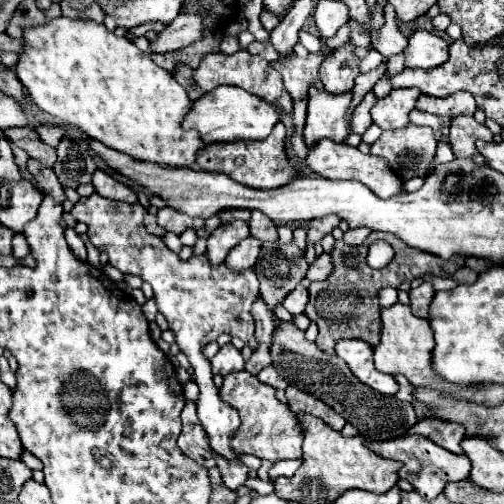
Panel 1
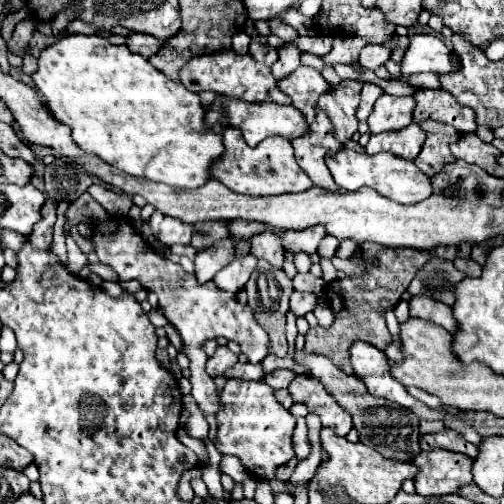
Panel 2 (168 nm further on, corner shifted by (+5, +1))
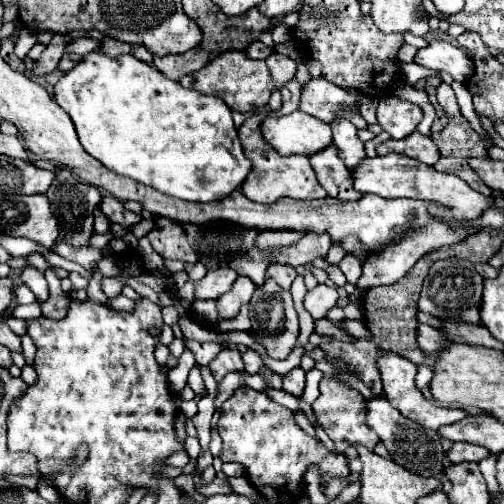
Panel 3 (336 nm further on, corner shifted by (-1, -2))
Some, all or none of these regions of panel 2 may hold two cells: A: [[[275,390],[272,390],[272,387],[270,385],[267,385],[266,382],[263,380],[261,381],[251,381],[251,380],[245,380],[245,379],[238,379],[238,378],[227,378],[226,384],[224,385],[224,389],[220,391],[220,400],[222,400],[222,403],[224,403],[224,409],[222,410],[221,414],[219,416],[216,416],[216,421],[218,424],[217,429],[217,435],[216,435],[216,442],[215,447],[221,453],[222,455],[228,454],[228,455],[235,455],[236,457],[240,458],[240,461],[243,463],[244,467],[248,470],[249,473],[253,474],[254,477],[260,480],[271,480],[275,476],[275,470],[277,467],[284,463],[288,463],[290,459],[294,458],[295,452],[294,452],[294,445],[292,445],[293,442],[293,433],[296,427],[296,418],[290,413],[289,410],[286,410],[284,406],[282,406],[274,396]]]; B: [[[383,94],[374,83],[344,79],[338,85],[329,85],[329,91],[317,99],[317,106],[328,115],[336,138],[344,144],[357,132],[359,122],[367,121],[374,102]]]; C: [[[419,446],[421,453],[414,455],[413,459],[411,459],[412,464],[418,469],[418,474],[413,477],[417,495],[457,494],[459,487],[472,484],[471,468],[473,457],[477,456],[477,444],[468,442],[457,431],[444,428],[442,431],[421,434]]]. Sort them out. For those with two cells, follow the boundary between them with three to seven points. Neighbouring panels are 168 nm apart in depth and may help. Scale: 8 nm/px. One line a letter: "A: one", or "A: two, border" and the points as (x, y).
A: one
B: two, border (363, 84), (359, 93), (359, 102), (354, 113), (359, 121)
C: two, border (421, 450), (440, 448), (467, 453), (472, 457)

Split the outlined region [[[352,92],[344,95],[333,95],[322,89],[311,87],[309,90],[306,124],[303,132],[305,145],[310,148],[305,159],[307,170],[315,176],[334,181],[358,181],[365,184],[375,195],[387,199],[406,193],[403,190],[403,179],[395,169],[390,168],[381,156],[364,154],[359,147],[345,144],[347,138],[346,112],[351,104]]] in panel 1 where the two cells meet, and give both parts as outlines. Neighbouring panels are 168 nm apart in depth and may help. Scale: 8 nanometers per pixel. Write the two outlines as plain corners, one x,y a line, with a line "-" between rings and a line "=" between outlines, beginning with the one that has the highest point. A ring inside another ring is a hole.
311,87
309,90
308,110
303,139
308,148
328,139
345,143
347,138
346,112
351,104
352,92
333,95
322,89
=
323,139
317,145
312,146
304,161
307,170
315,176
334,181
358,181
365,184
375,195
387,199
406,193
403,190
403,179
395,169
390,168
387,161
381,156
371,153
364,154
359,147
349,146
345,143
336,143
333,140

